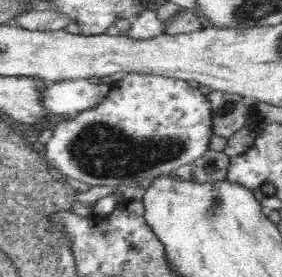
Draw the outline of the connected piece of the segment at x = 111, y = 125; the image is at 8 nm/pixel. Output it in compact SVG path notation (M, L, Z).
M126 73L122 79L114 82L110 94L108 94L100 104L66 118L65 121L59 122L52 136L45 144L43 152L48 164L52 168L56 168L66 177L87 182L91 184L91 186L118 186L118 184L128 184L128 182L140 183L142 180L148 178L155 179L161 175L168 175L170 172L178 170L181 166L193 163L195 160L198 160L198 158L204 156L204 154L210 150L210 142L212 142L212 136L214 136L214 131L212 130L214 117L212 116L212 101L210 101L206 95L202 94L198 87L190 88L188 81L160 75Z

